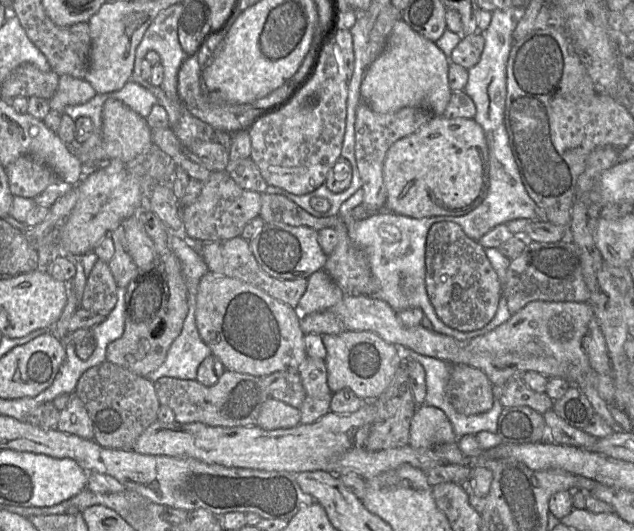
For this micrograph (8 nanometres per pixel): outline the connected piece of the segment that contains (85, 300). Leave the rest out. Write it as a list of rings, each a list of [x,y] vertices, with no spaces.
[[[98,259],[87,277],[80,307],[107,317],[117,300],[118,286],[109,263]]]

